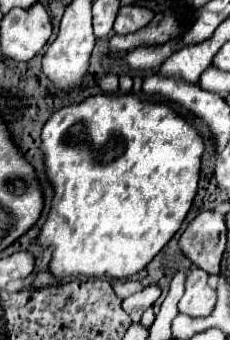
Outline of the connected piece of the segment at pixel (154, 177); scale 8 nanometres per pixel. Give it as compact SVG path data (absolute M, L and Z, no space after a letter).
M98 94L98 96L90 96L80 104L72 104L66 108L60 108L58 112L54 112L48 122L42 128L42 144L40 150L44 152L44 166L46 166L46 176L52 184L54 196L52 196L52 204L50 204L50 212L48 218L36 238L36 244L40 244L42 248L50 248L52 250L52 258L50 258L50 272L52 276L64 278L64 276L110 276L110 278L128 278L140 270L146 268L146 264L166 246L172 237L178 232L178 228L182 226L192 200L196 196L196 188L198 188L198 178L200 178L200 156L204 152L204 144L202 138L198 136L198 132L184 122L178 114L174 114L168 106L164 104L152 104L152 102L142 102L138 98L134 98L132 94Z

